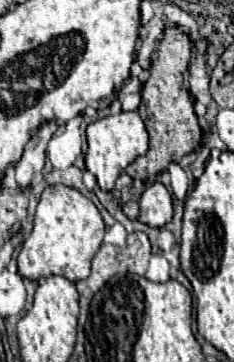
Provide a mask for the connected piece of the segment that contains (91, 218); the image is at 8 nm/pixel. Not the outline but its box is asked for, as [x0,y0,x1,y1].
[16,184,104,282]

